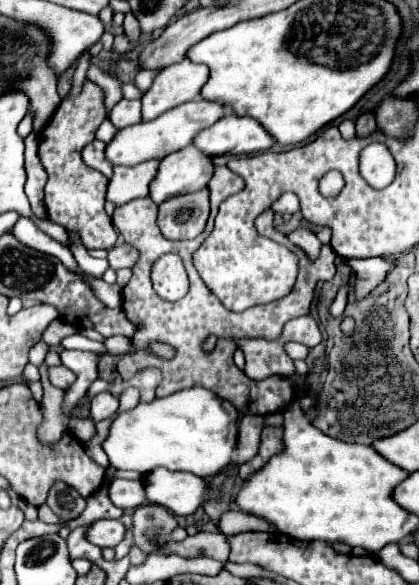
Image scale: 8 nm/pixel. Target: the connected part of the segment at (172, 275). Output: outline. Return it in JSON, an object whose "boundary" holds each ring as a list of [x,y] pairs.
{"boundary":[[[165,254],[153,264],[151,280],[155,292],[165,300],[179,300],[189,290],[189,280],[183,262],[173,254]]]}

